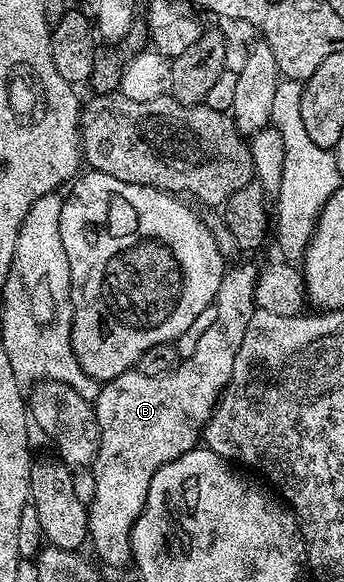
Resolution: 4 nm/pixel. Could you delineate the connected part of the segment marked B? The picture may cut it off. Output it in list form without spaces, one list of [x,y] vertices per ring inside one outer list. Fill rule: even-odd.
[[[235,265],[226,270],[221,279],[221,287],[217,287],[217,295],[215,296],[214,307],[217,316],[213,318],[213,327],[209,327],[209,331],[205,331],[205,335],[201,335],[201,339],[197,343],[197,351],[193,351],[193,355],[182,358],[177,368],[171,373],[165,375],[145,375],[138,371],[128,371],[117,375],[112,381],[106,382],[98,390],[97,396],[93,401],[95,410],[95,418],[99,424],[99,450],[95,456],[95,464],[93,472],[95,472],[95,482],[92,483],[91,501],[89,497],[89,508],[87,511],[87,532],[89,534],[90,548],[95,548],[95,553],[107,565],[127,565],[132,564],[131,560],[131,528],[135,526],[135,521],[141,515],[141,511],[145,507],[145,499],[149,491],[149,483],[153,479],[153,475],[162,465],[173,463],[173,459],[177,459],[181,455],[185,455],[189,450],[196,448],[200,444],[203,426],[211,417],[211,412],[215,410],[219,403],[219,398],[223,395],[223,388],[229,383],[229,379],[233,375],[233,359],[237,355],[237,351],[241,351],[241,339],[245,339],[245,331],[249,328],[249,319],[253,319],[255,314],[255,278],[257,276],[256,266],[251,265]]]

